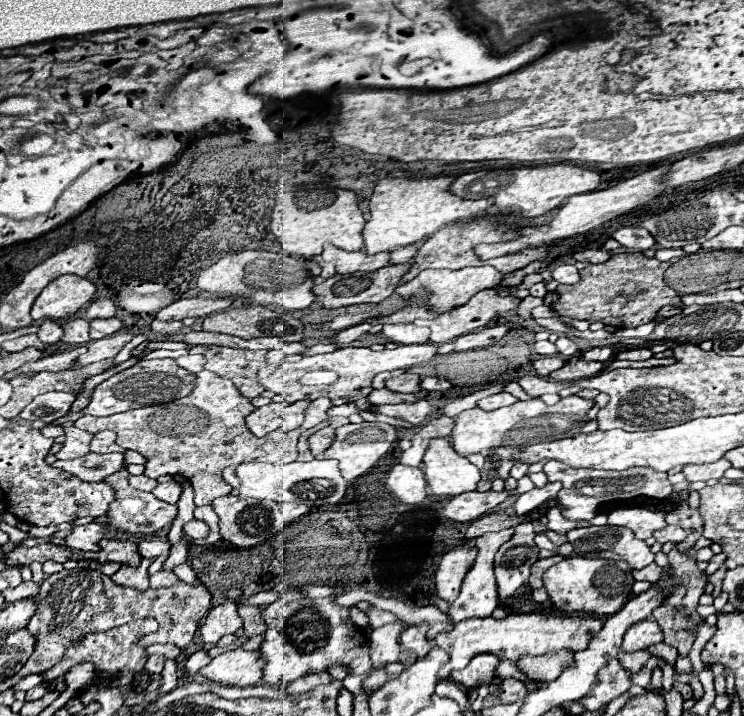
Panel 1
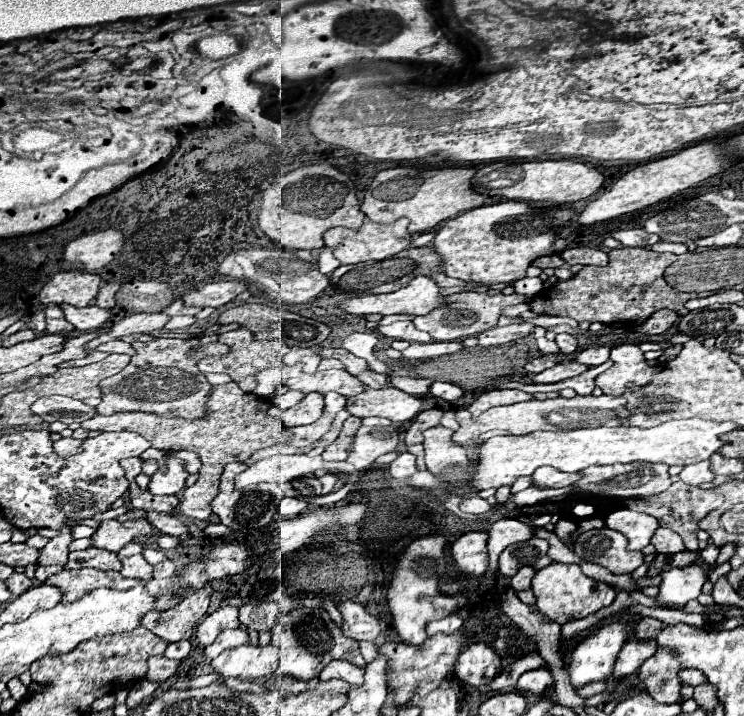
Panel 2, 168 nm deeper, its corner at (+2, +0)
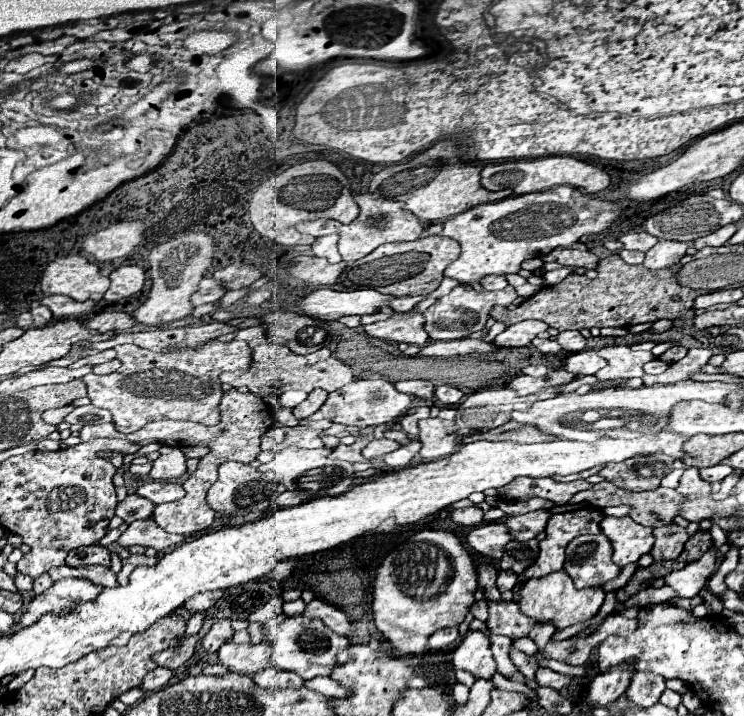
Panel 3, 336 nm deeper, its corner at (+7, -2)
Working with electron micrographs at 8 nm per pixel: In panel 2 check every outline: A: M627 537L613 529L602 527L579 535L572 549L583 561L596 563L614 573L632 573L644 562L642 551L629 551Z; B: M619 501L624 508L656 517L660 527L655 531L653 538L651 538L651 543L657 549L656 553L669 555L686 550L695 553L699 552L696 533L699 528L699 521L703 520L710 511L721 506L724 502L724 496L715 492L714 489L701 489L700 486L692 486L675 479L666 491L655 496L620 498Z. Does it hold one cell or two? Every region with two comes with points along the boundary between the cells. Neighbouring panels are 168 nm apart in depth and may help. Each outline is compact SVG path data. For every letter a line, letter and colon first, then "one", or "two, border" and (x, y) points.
A: one
B: two, border (660, 526), (674, 530), (686, 549)

